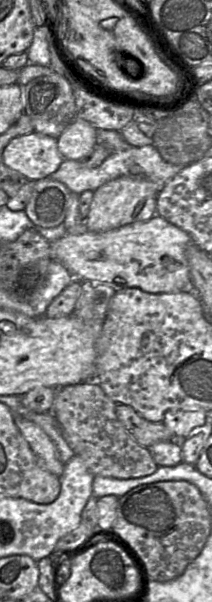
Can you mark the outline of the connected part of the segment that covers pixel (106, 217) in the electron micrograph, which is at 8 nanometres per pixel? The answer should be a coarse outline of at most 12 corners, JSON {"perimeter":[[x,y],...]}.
{"perimeter":[[122,176],[94,191],[84,228],[106,232],[156,214],[159,192]]}

